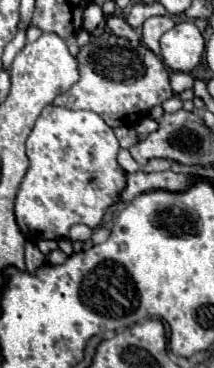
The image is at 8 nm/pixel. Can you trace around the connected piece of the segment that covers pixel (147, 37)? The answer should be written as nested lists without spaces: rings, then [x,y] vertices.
[[[152,16],[152,18],[148,18],[148,20],[142,24],[142,42],[158,56],[158,54],[160,54],[160,44],[158,44],[158,40],[160,40],[160,36],[162,36],[164,32],[168,32],[172,26],[174,26],[174,22],[172,22],[172,18],[168,18],[168,16]]]

